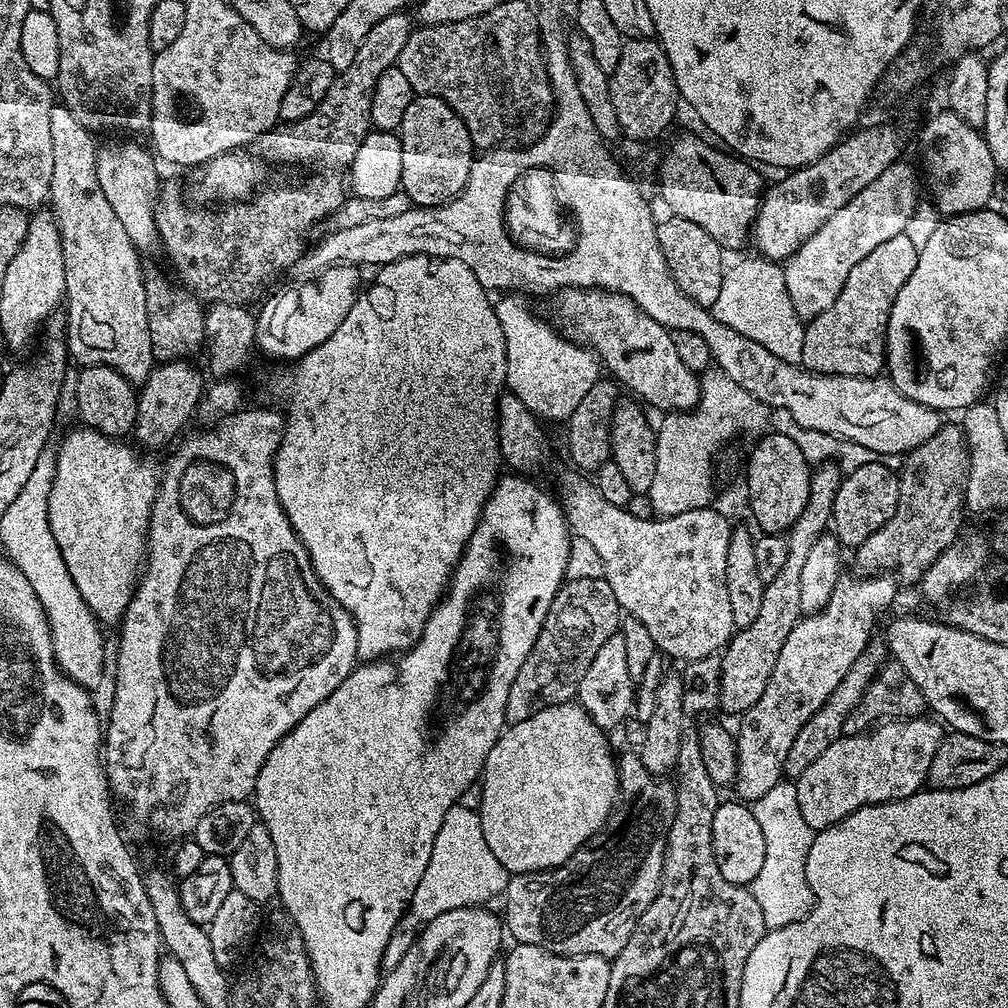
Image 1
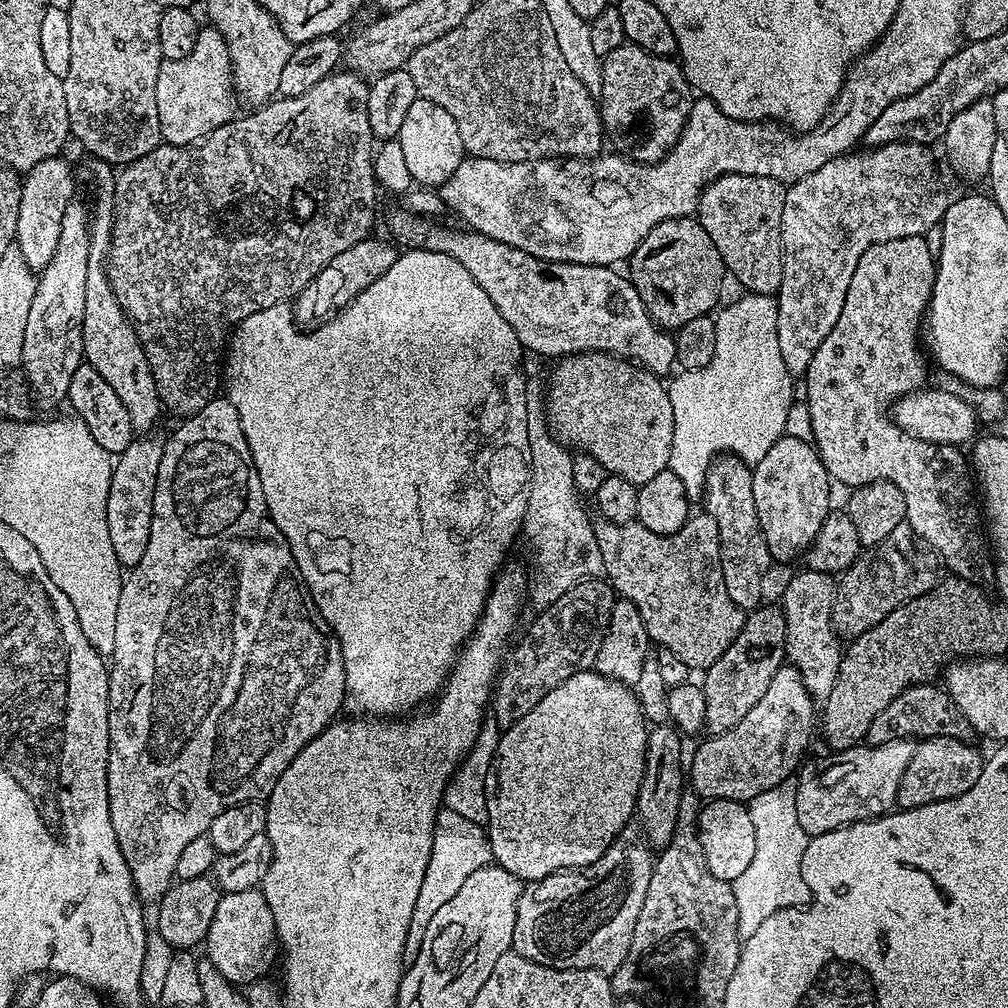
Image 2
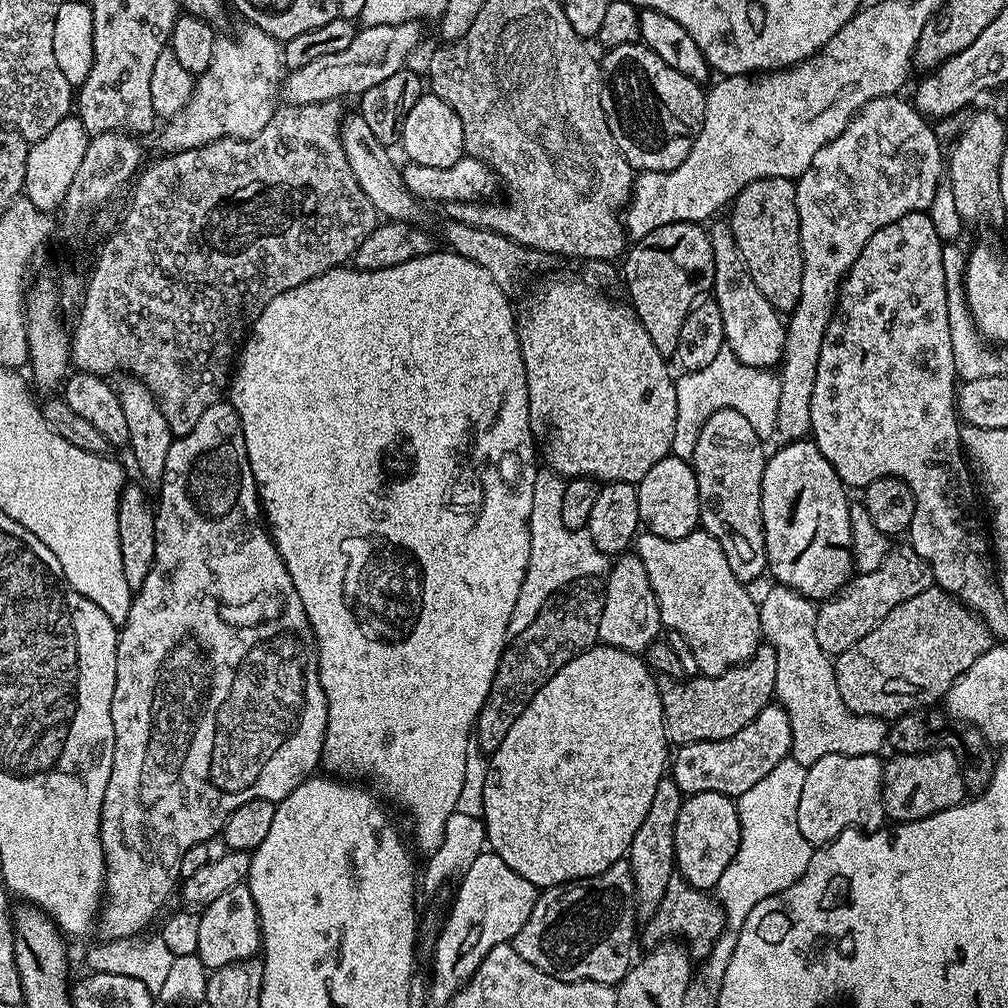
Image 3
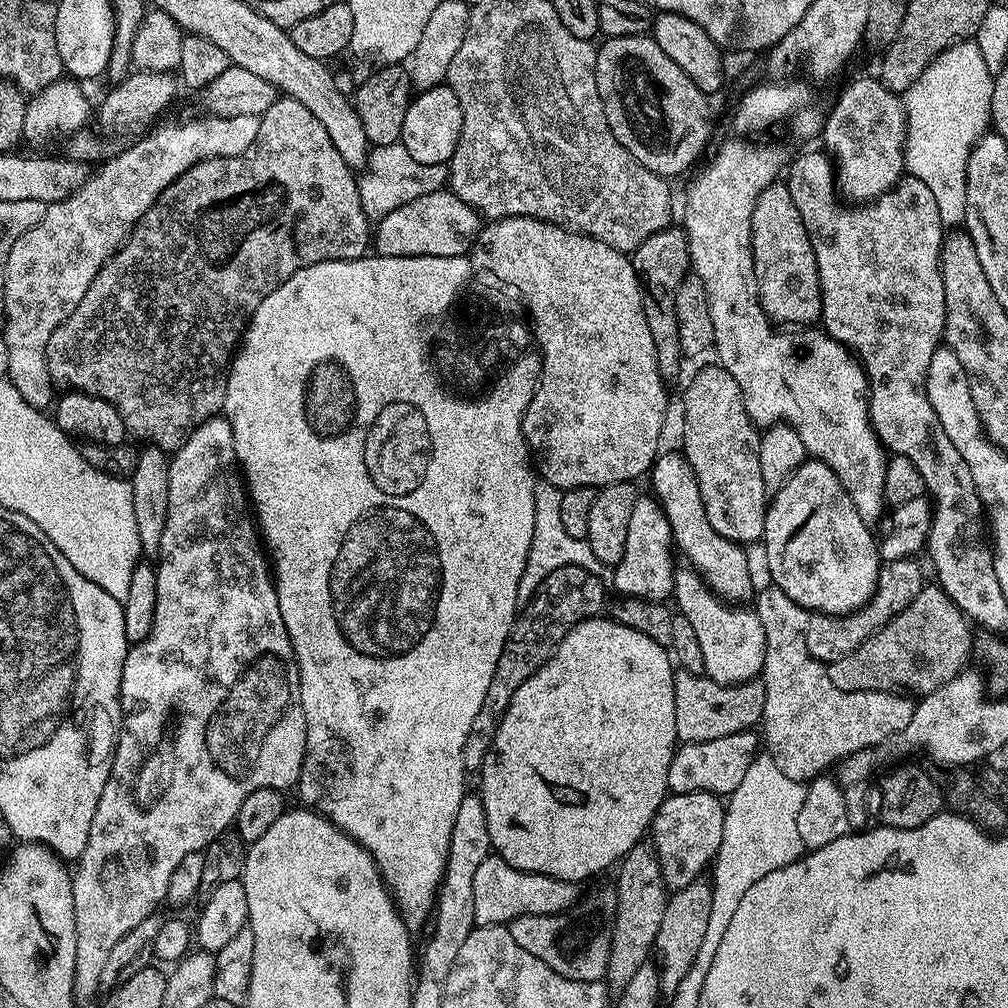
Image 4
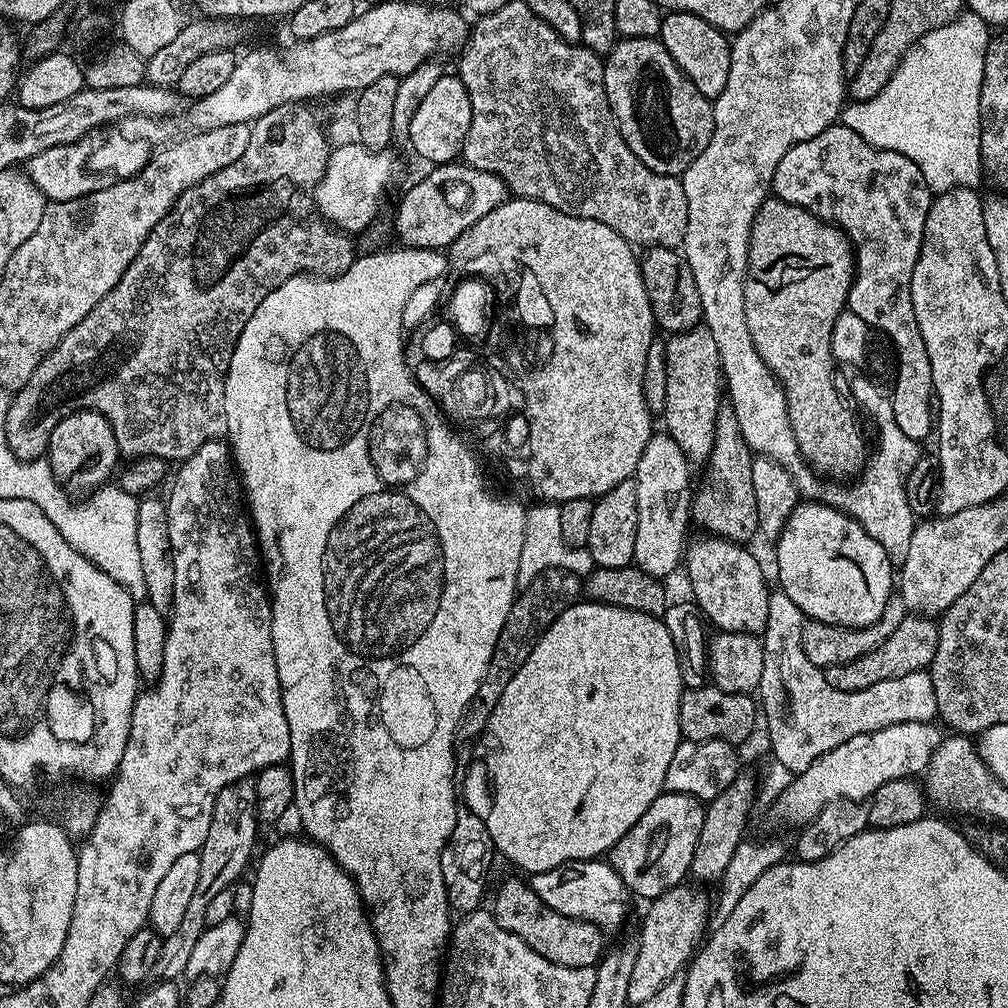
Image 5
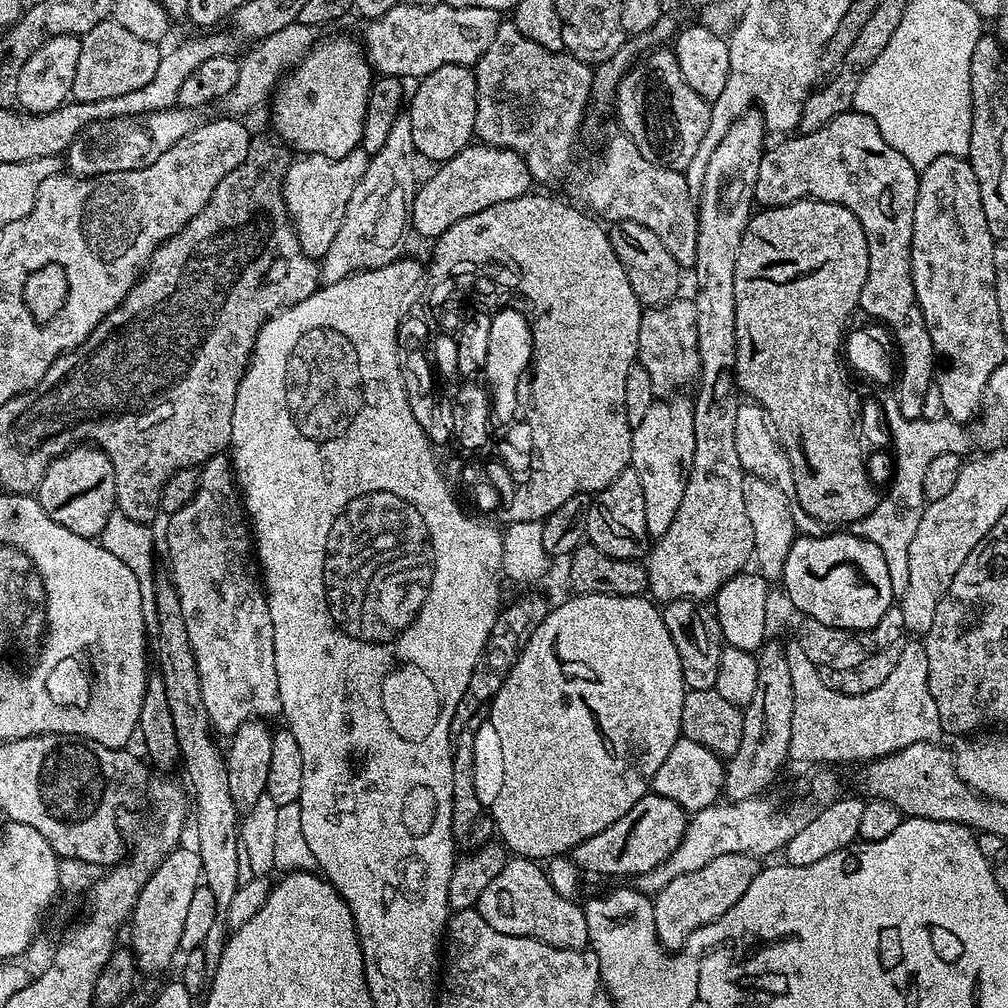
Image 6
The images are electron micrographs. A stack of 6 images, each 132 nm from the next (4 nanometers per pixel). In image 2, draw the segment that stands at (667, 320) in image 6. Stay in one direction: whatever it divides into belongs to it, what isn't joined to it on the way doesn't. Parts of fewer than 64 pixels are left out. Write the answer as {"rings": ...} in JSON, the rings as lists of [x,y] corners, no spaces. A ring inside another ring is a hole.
{"rings":[[[731,454],[717,455],[712,465],[708,467],[706,474],[706,486],[704,487],[703,507],[706,506],[707,515],[718,522],[718,534],[720,535],[720,565],[722,566],[722,578],[726,582],[726,594],[730,594],[730,602],[738,607],[751,610],[761,607],[760,595],[764,592],[764,575],[768,567],[774,564],[770,550],[766,546],[766,538],[762,534],[762,526],[758,522],[758,510],[754,506],[754,486],[752,485],[752,468]]]}

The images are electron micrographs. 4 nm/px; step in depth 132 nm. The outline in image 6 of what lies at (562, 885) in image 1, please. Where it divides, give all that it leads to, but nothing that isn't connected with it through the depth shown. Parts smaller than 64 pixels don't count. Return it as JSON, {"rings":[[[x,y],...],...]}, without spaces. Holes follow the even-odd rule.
{"rings":[[[525,856],[509,859],[498,878],[493,878],[490,886],[482,890],[476,911],[490,922],[490,926],[494,926],[494,930],[502,930],[502,934],[534,938],[555,948],[587,949],[588,927],[583,907],[567,900],[540,868],[543,867],[537,861],[528,860]]]}

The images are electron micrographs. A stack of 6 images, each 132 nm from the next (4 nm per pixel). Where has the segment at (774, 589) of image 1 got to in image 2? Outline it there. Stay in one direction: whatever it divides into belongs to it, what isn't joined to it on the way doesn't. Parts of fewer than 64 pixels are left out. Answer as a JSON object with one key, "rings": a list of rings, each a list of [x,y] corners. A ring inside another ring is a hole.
{"rings":[[[765,603],[751,609],[744,617],[742,630],[730,642],[728,649],[703,673],[702,687],[706,694],[706,728],[709,733],[725,732],[746,714],[758,701],[762,694],[770,690],[770,681],[774,674],[786,664],[786,618],[783,607]]]}

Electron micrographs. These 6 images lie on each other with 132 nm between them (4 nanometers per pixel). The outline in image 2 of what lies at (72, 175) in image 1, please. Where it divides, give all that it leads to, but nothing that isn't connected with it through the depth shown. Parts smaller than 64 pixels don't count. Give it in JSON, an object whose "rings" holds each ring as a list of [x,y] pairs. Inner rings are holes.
{"rings":[[[89,159],[88,180],[92,183],[92,196],[96,201],[90,204],[89,228],[89,270],[87,271],[86,308],[82,338],[84,359],[118,394],[126,414],[130,414],[133,433],[148,434],[160,420],[162,405],[154,374],[146,362],[146,354],[138,334],[132,329],[132,321],[122,310],[108,277],[108,252],[112,248],[112,227],[116,213],[116,176],[113,165],[104,160]]]}

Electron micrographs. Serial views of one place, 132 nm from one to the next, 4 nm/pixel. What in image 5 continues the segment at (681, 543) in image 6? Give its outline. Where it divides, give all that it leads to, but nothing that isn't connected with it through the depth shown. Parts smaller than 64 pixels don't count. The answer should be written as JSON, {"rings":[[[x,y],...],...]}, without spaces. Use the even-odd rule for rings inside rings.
{"rings":[[[721,403],[714,426],[714,446],[706,461],[708,481],[701,488],[699,485],[692,502],[692,520],[700,523],[705,533],[746,542],[758,530],[758,502],[754,502],[752,485],[753,459],[754,453],[742,438],[731,403]]]}

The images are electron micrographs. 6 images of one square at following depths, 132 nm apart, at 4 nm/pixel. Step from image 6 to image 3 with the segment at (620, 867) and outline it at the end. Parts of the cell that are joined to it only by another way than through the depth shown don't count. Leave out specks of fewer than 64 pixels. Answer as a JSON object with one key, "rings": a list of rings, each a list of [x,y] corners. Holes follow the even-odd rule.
{"rings":[[[713,792],[685,795],[678,810],[678,822],[674,822],[674,854],[675,871],[690,882],[690,886],[701,890],[715,889],[718,878],[722,878],[726,866],[734,862],[734,854],[738,854],[739,841],[740,819],[733,797]]]}

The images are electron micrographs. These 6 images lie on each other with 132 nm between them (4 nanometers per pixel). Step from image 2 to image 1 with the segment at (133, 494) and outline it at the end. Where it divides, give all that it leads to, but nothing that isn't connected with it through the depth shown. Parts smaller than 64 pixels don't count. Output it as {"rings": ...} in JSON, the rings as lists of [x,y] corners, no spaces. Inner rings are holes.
{"rings":[[[170,360],[157,363],[136,398],[134,436],[140,439],[139,447],[152,450],[148,448],[160,448],[163,444],[170,443],[187,426],[188,419],[196,412],[196,407],[202,404],[205,392],[206,383],[204,384],[199,370],[192,362]]]}

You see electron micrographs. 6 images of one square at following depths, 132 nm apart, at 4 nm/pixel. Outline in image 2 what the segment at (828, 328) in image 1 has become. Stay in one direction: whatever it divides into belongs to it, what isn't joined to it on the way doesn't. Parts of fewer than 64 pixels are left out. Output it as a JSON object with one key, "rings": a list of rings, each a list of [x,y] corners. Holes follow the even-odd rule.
{"rings":[[[911,236],[910,238],[894,238],[890,242],[882,242],[870,246],[866,254],[858,262],[858,270],[854,270],[854,278],[850,278],[850,290],[846,290],[846,303],[842,306],[842,314],[838,314],[838,322],[834,322],[834,330],[826,334],[826,342],[818,346],[814,358],[810,362],[808,371],[803,377],[804,392],[808,395],[808,424],[812,427],[811,443],[816,453],[820,455],[822,466],[828,471],[829,477],[840,484],[845,484],[848,490],[861,488],[872,480],[889,480],[898,490],[902,490],[902,498],[906,498],[905,521],[912,527],[912,533],[917,540],[923,542],[940,557],[943,567],[953,576],[960,576],[963,580],[969,580],[981,586],[988,586],[994,580],[994,557],[990,551],[990,540],[986,535],[985,525],[982,523],[982,508],[978,503],[978,492],[974,487],[974,472],[970,467],[970,460],[964,456],[955,444],[935,444],[926,442],[922,438],[912,436],[897,426],[895,419],[890,415],[890,409],[896,401],[903,396],[909,396],[912,392],[921,391],[925,387],[924,379],[928,376],[928,364],[925,349],[922,347],[922,325],[926,320],[928,303],[934,290],[934,278],[936,277],[936,256],[929,249],[924,236]]]}

